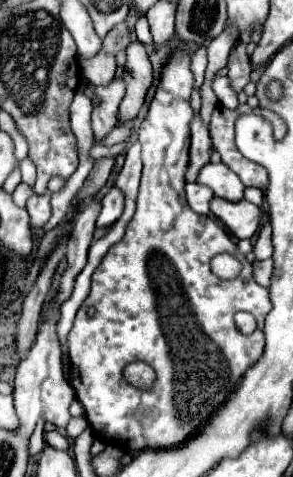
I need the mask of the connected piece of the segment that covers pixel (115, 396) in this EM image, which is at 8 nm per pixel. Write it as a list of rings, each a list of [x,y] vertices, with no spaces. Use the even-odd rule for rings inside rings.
[[[178,49],[166,63],[166,67],[162,69],[162,79],[160,79],[160,85],[156,89],[156,95],[154,95],[154,101],[150,105],[150,111],[144,119],[144,123],[140,125],[138,129],[138,141],[142,145],[142,181],[140,181],[140,193],[138,193],[138,207],[136,207],[136,213],[134,217],[130,219],[130,223],[126,225],[126,235],[122,237],[122,241],[118,241],[116,245],[110,247],[110,251],[106,253],[106,257],[102,259],[102,263],[98,265],[98,269],[94,271],[92,275],[92,289],[90,289],[90,295],[86,297],[86,301],[82,303],[80,311],[76,313],[76,319],[74,319],[74,327],[72,331],[68,333],[68,347],[70,347],[70,373],[68,373],[68,383],[74,387],[76,391],[76,399],[84,405],[84,411],[86,411],[86,419],[90,423],[90,429],[94,431],[96,437],[102,439],[116,439],[118,445],[122,445],[126,451],[142,451],[142,449],[172,449],[172,447],[178,447],[182,445],[186,439],[190,439],[192,435],[198,433],[198,427],[200,425],[206,425],[212,415],[220,409],[220,405],[230,397],[230,393],[236,389],[238,381],[242,379],[242,375],[246,373],[246,369],[250,369],[264,353],[264,317],[268,315],[270,311],[270,299],[268,299],[268,289],[266,287],[260,287],[254,279],[252,279],[252,265],[246,261],[246,255],[242,255],[236,247],[236,241],[226,233],[224,225],[208,215],[196,215],[190,207],[188,207],[188,201],[186,201],[186,195],[184,195],[184,185],[186,185],[186,169],[188,169],[188,159],[190,159],[190,121],[192,121],[192,107],[190,107],[190,93],[192,93],[192,71],[190,71],[190,55],[188,51],[184,49]],[[218,253],[232,253],[238,257],[238,261],[244,265],[242,273],[236,277],[236,279],[230,279],[230,281],[224,281],[224,279],[218,279],[208,263],[214,255]],[[88,309],[94,309],[94,317],[86,317]],[[238,311],[248,311],[248,313],[254,313],[256,317],[257,328],[252,335],[244,335],[238,331],[236,323],[234,323],[234,313]],[[132,361],[144,361],[148,363],[154,371],[156,371],[156,381],[150,389],[138,389],[134,385],[130,385],[126,379],[124,379],[124,367]],[[184,369],[192,371],[184,377]]]

